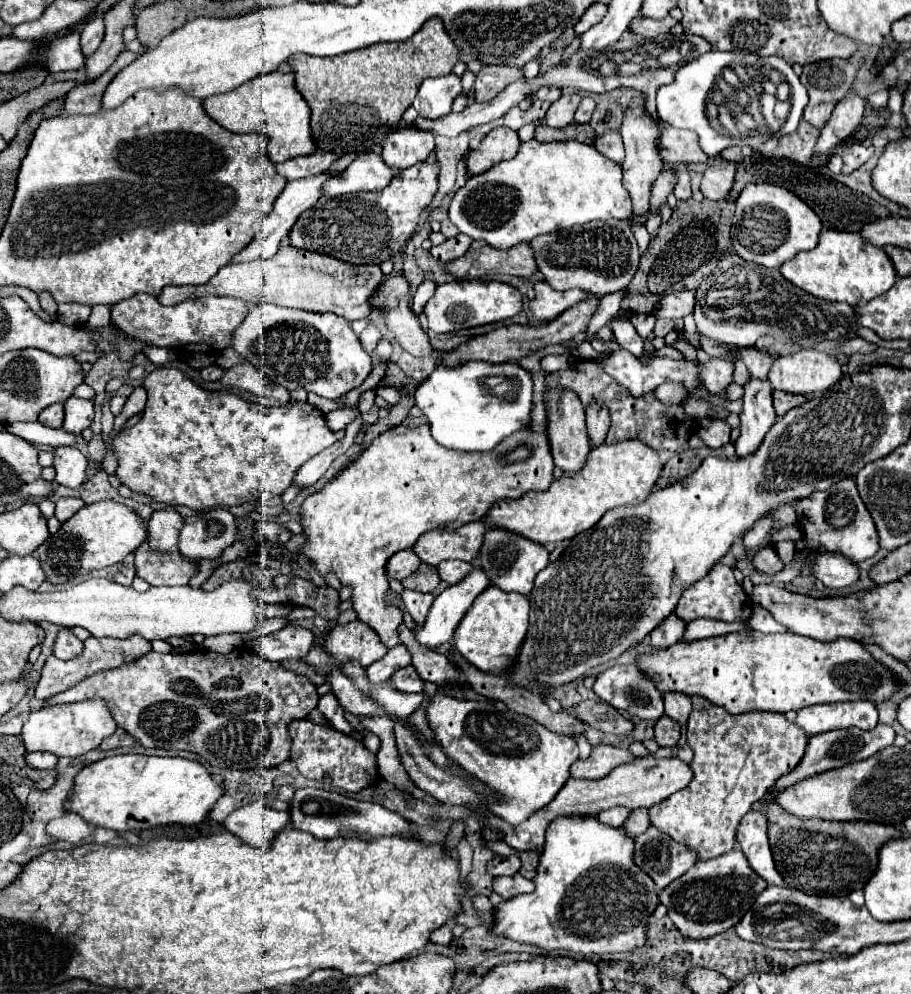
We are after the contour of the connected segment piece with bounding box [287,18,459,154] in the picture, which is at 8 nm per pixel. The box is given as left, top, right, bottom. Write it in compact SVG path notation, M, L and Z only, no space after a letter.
M431 18L405 42L374 44L335 58L293 54L287 62L295 72L297 90L311 108L311 128L319 148L349 154L367 150L385 138L387 128L399 126L419 84L431 76L451 74L459 62L459 50L445 32L443 22Z

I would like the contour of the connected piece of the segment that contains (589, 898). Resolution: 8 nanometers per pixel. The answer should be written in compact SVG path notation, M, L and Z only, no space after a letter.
M557 816L545 834L537 876L533 878L535 892L501 902L495 910L493 930L517 942L537 944L543 950L569 950L599 958L643 948L647 944L647 924L659 896L653 880L635 864L633 854L635 840L623 828L603 824L597 816Z

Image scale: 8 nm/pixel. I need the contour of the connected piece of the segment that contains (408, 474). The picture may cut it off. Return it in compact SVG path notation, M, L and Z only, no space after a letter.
M405 418L395 428L389 428L381 436L377 436L371 446L343 472L339 472L323 490L315 492L303 502L303 534L307 536L307 544L303 546L303 554L309 556L321 576L327 572L335 572L341 584L353 586L353 608L359 614L359 620L369 624L381 638L387 648L401 644L397 626L403 622L403 614L397 606L385 604L385 592L389 588L387 582L387 560L405 548L411 548L417 538L433 528L455 530L467 522L483 520L489 508L501 498L519 498L527 492L547 490L553 482L553 456L549 446L549 434L535 432L531 426L515 432L503 440L499 448L491 454L475 454L475 452L451 452L431 438L427 422L419 418Z

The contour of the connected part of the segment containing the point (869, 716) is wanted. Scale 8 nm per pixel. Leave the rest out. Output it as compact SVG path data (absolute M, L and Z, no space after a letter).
M871 702L807 706L797 712L797 724L809 736L851 726L871 730L877 724L877 708Z

